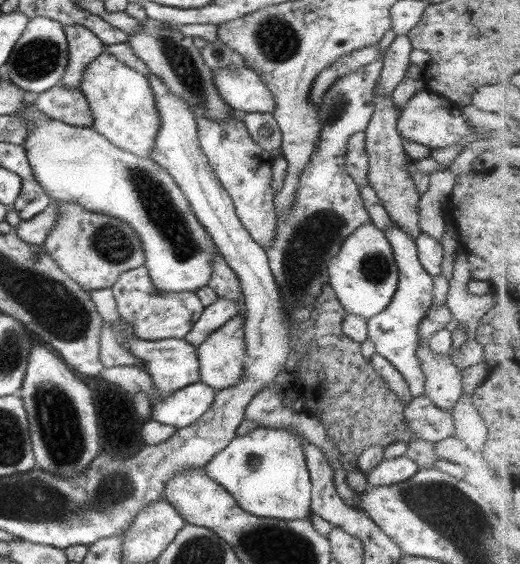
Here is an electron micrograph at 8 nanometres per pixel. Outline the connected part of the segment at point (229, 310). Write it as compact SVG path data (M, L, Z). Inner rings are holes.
M217 296L214 304L203 309L192 329L183 337L192 347L198 347L214 331L226 324L232 317L239 314L239 306L233 301Z

